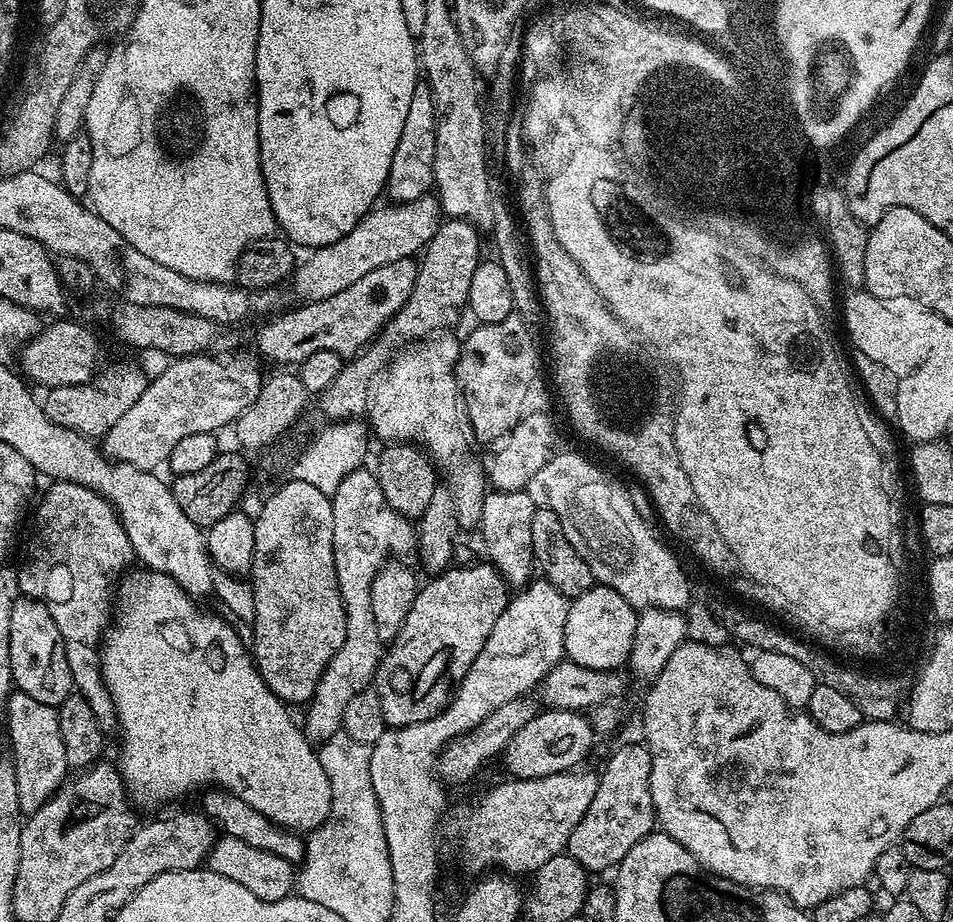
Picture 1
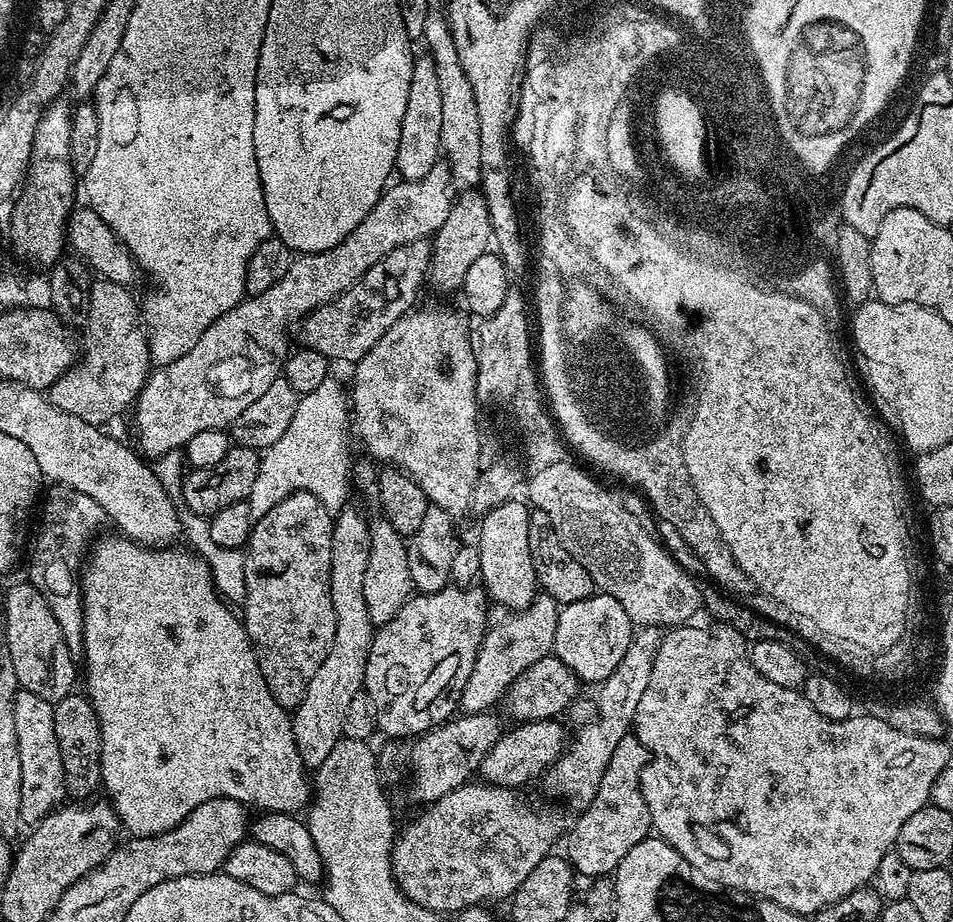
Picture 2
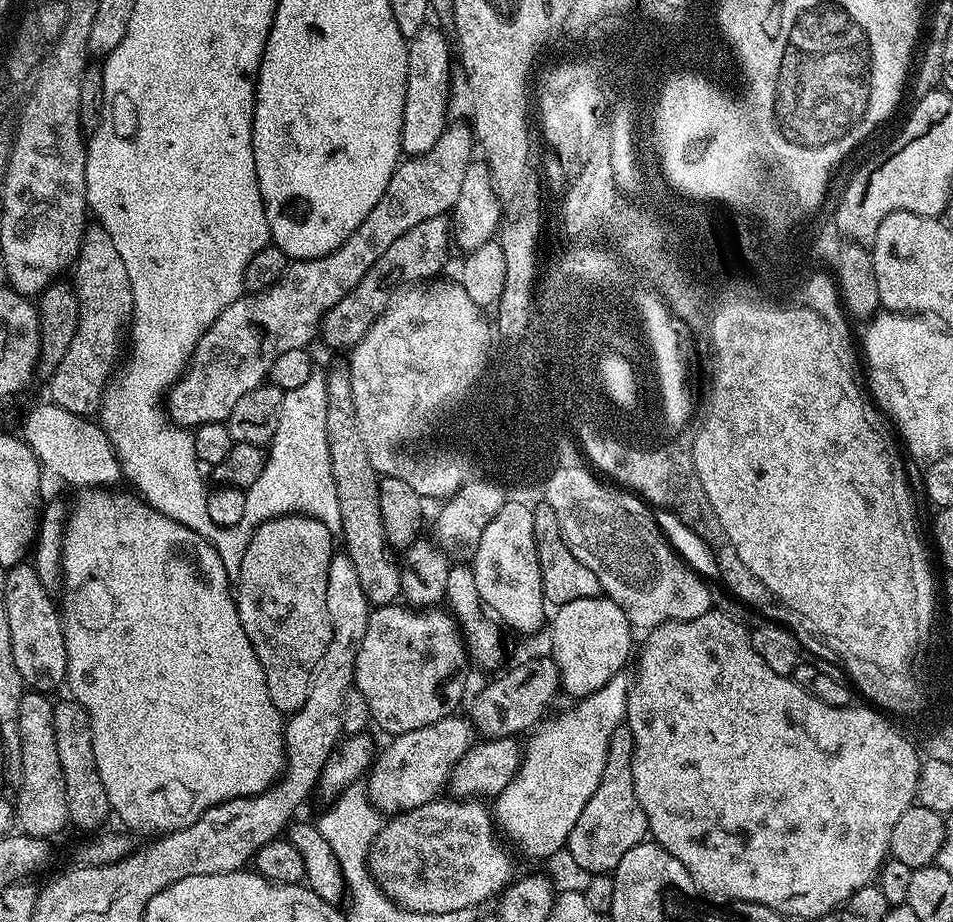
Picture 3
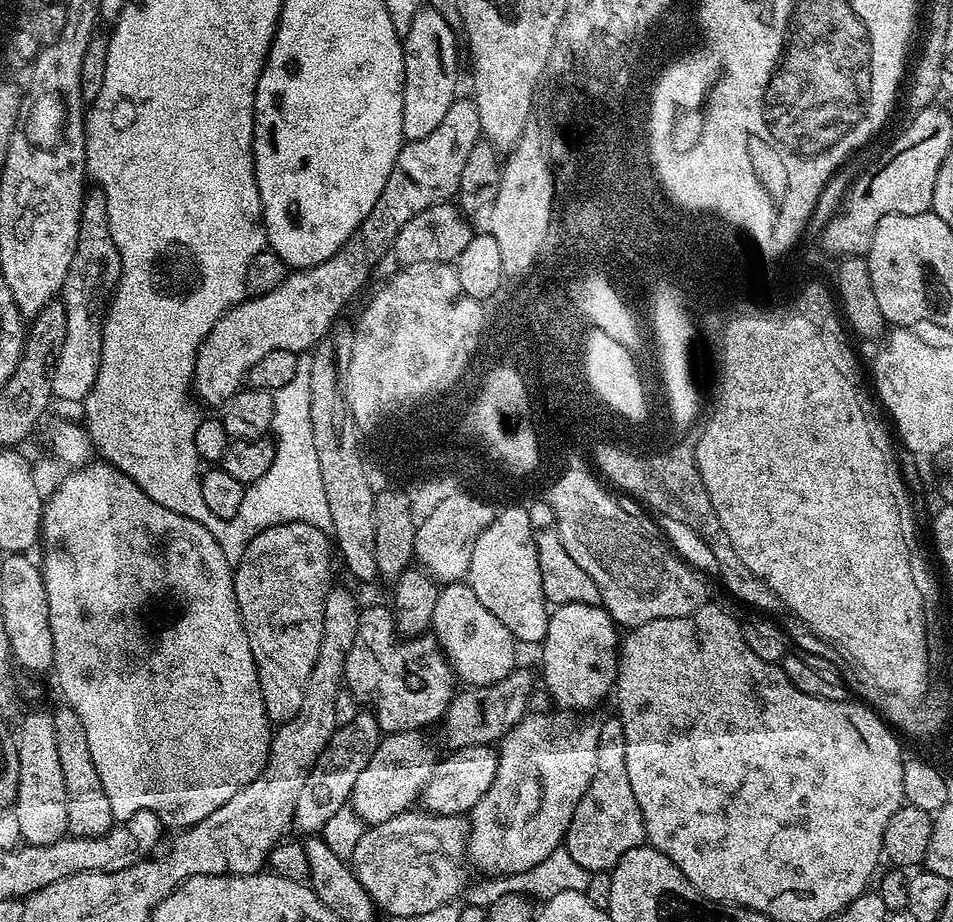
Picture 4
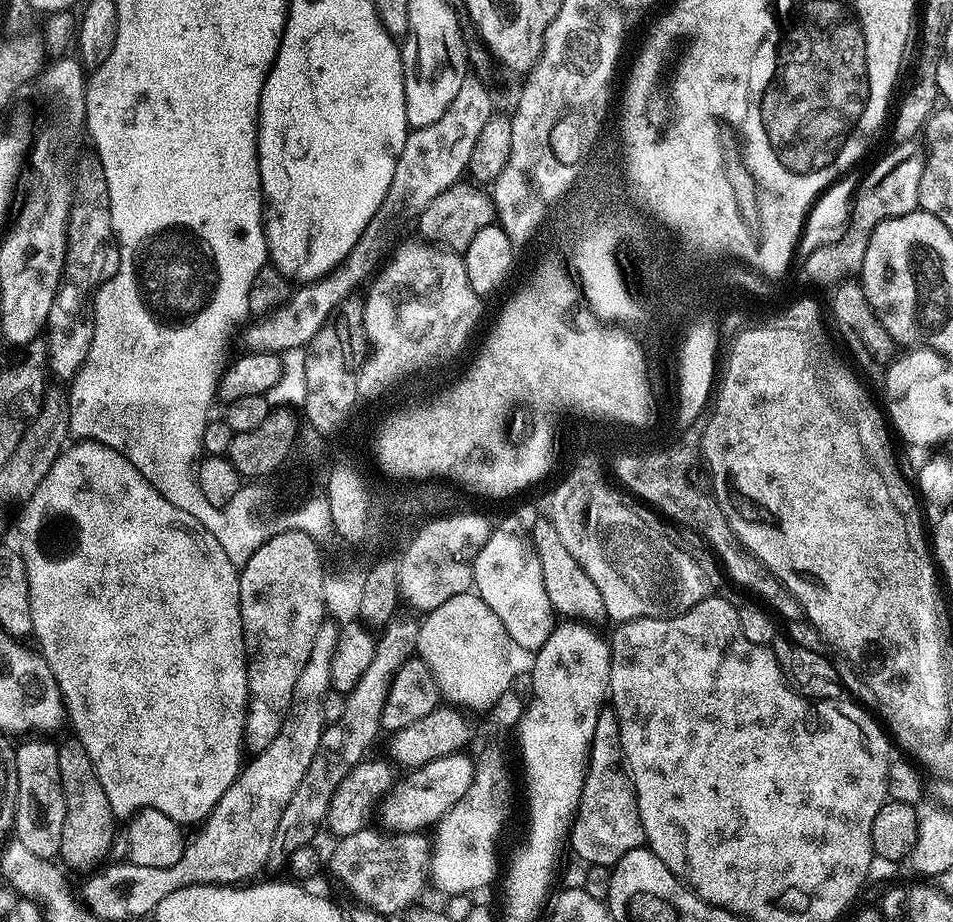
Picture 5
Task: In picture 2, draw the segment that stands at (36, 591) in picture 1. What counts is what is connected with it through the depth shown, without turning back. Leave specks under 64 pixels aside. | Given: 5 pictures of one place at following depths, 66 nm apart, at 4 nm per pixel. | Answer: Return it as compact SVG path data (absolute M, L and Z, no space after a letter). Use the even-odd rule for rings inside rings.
M59 486L49 489L43 501L45 504L44 513L40 516L40 529L37 532L35 529L34 539L26 556L26 580L34 585L38 594L42 594L42 598L46 598L54 619L58 626L62 626L62 638L70 654L73 658L80 658L84 654L84 599L80 597L78 577L82 572L82 557L93 543L94 537L101 531L100 523L105 523L106 517L102 506L98 506L98 502L94 502L94 498L87 494Z

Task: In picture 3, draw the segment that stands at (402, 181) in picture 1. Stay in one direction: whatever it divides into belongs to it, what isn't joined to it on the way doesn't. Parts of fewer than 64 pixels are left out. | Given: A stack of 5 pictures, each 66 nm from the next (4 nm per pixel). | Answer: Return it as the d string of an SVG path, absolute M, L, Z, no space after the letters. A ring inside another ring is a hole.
M425 26L417 36L408 40L408 69L406 70L406 102L402 110L400 151L405 157L421 156L442 138L450 123L448 91L452 88L454 52L450 40L433 26Z

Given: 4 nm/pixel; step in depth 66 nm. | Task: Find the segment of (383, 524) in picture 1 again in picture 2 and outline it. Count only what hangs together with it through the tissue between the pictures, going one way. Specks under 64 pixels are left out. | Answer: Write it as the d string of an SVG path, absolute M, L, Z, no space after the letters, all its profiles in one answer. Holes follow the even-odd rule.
M345 506L335 517L332 526L332 545L330 546L330 600L334 602L334 616L336 618L336 633L334 642L330 646L330 654L326 654L326 662L318 666L318 674L314 674L308 683L306 694L302 702L291 713L292 729L296 745L304 767L315 770L326 762L330 750L334 750L336 743L343 737L342 722L346 718L346 710L350 706L354 694L358 694L364 686L366 674L366 660L370 654L374 625L370 614L366 610L366 598L362 594L362 578L366 574L366 562L370 550L370 534L368 532L369 517L364 517L358 509Z

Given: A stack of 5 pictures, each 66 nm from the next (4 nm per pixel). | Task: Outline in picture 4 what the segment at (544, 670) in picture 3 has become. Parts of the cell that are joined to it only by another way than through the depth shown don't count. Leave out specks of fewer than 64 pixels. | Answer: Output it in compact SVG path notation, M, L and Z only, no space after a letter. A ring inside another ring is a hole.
M516 666L501 681L480 687L468 686L457 691L442 721L444 732L448 735L449 749L455 750L479 744L492 746L503 740L505 734L519 720L529 715L528 703L532 700L532 687L535 684L538 684L537 677L535 680L522 666Z

